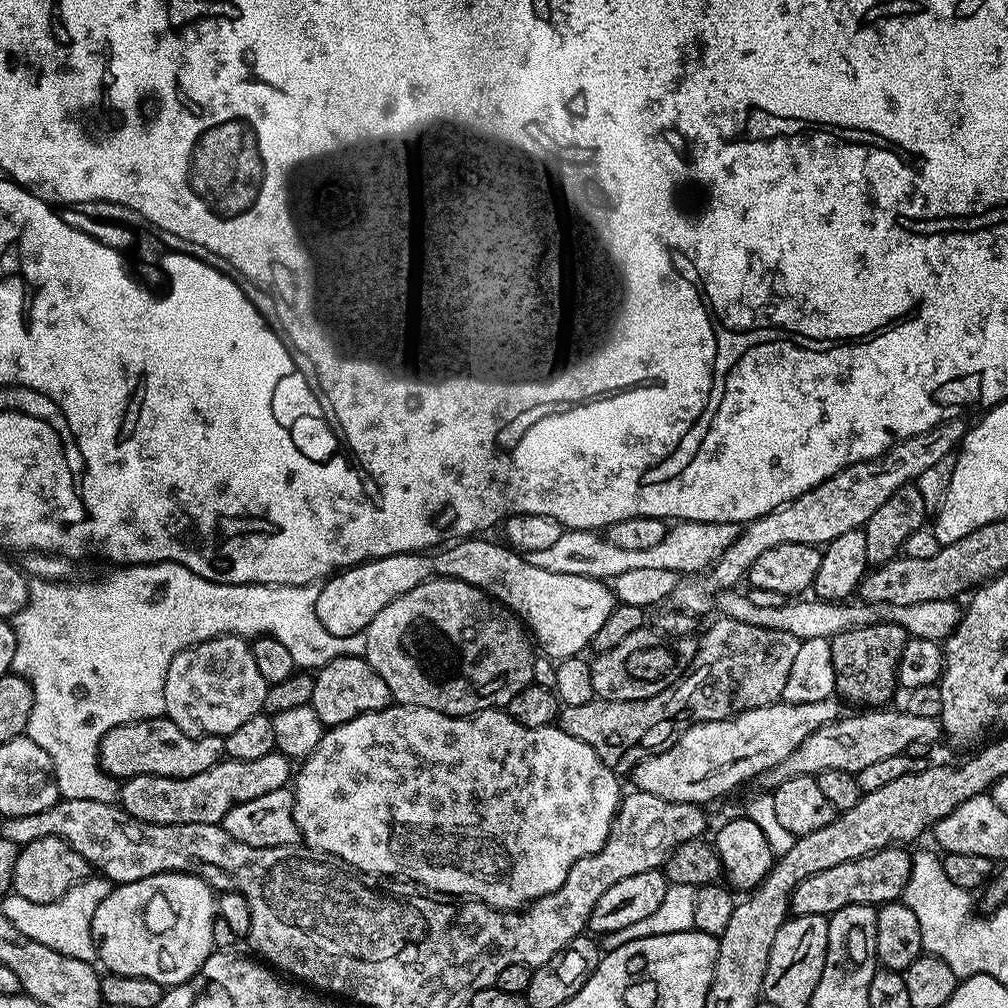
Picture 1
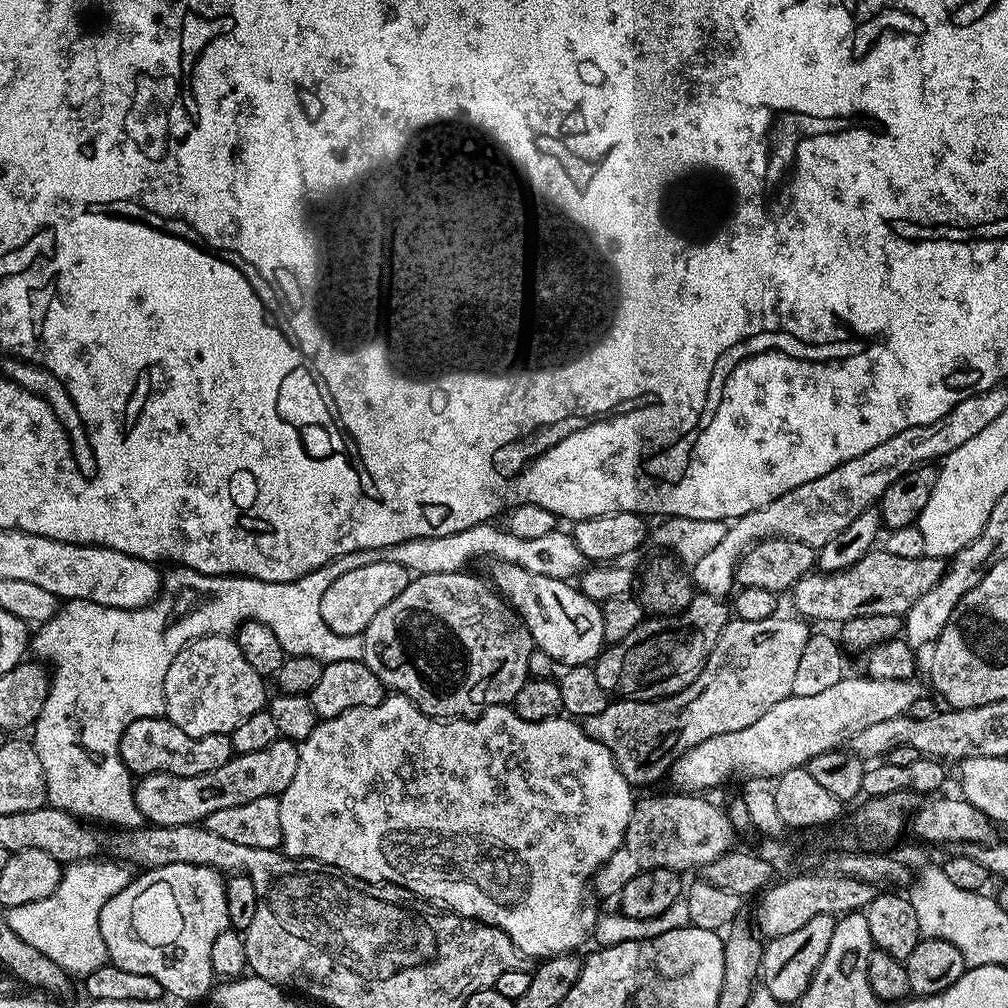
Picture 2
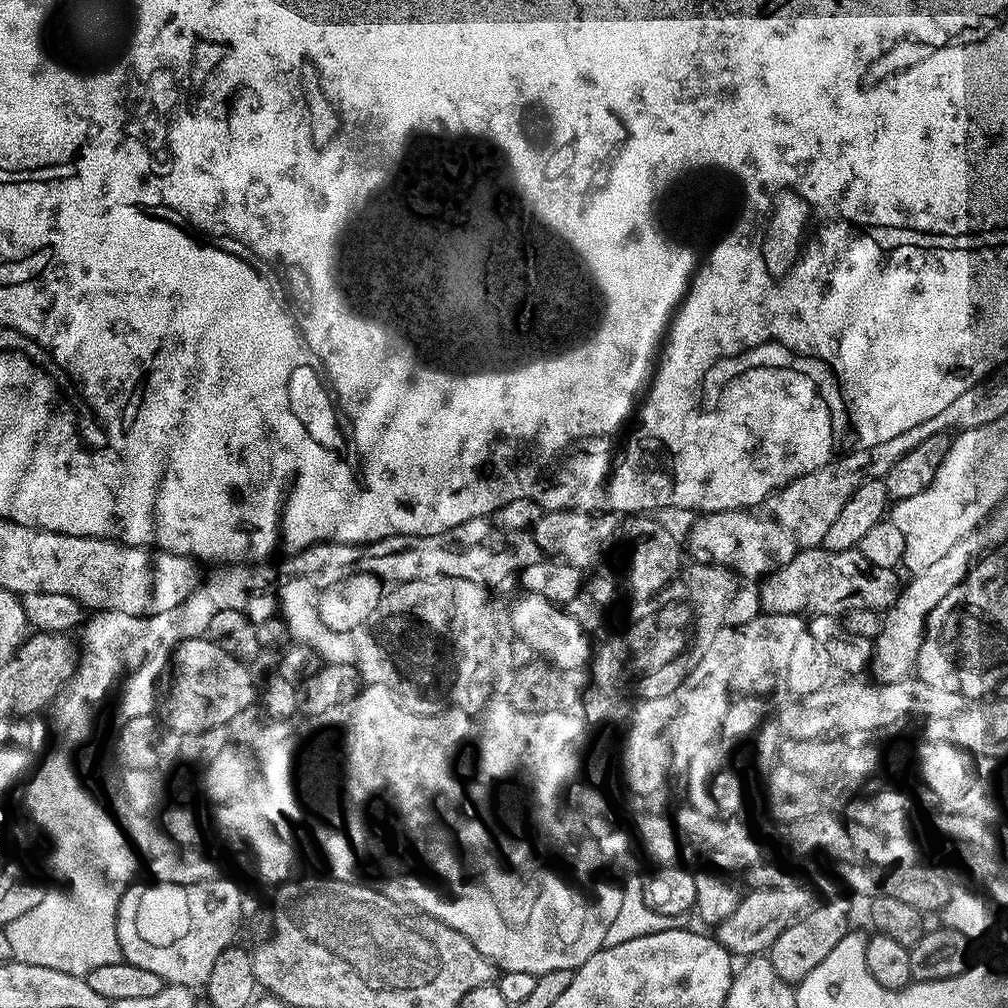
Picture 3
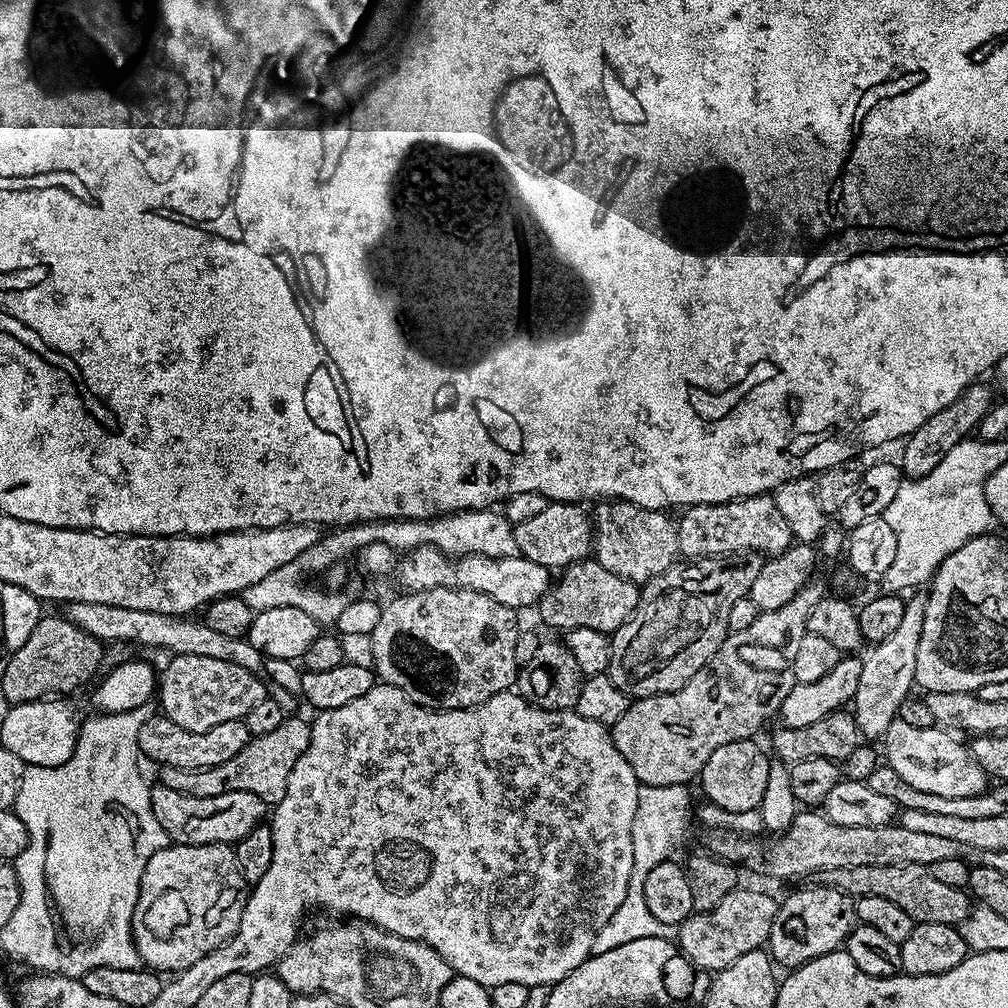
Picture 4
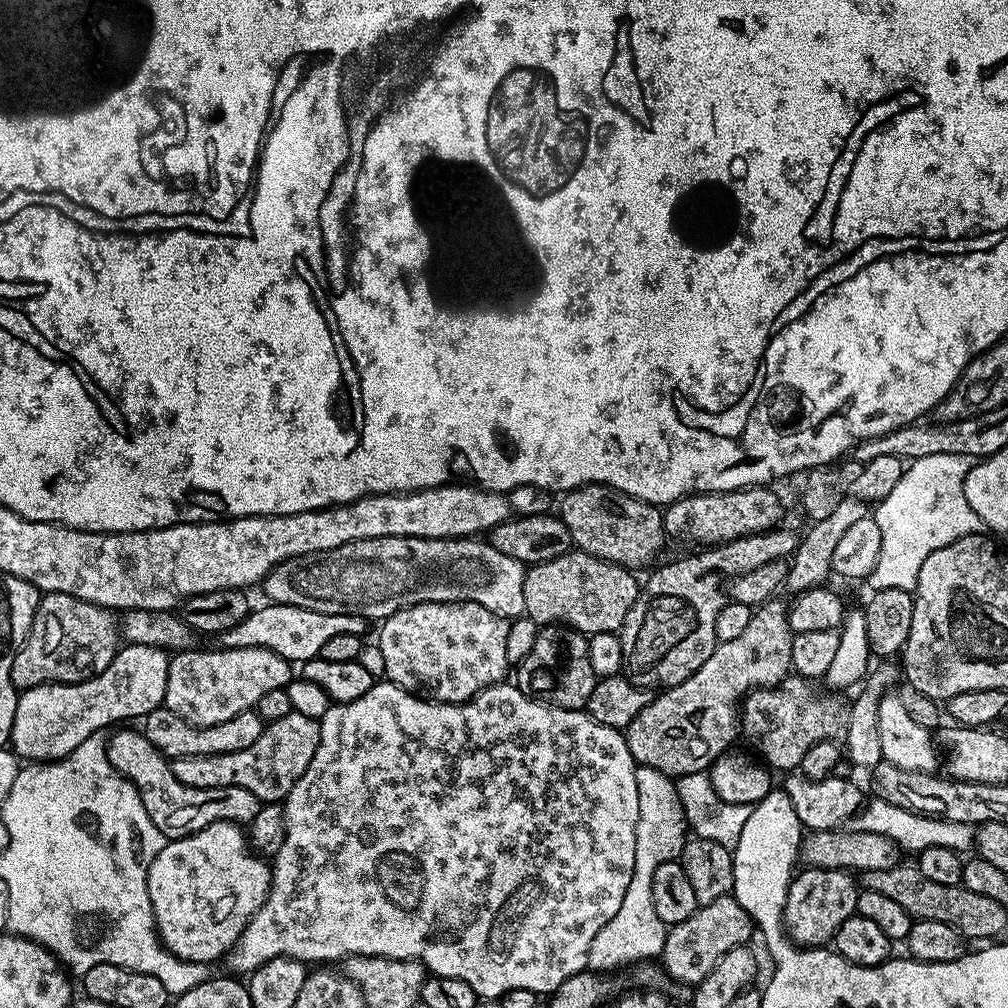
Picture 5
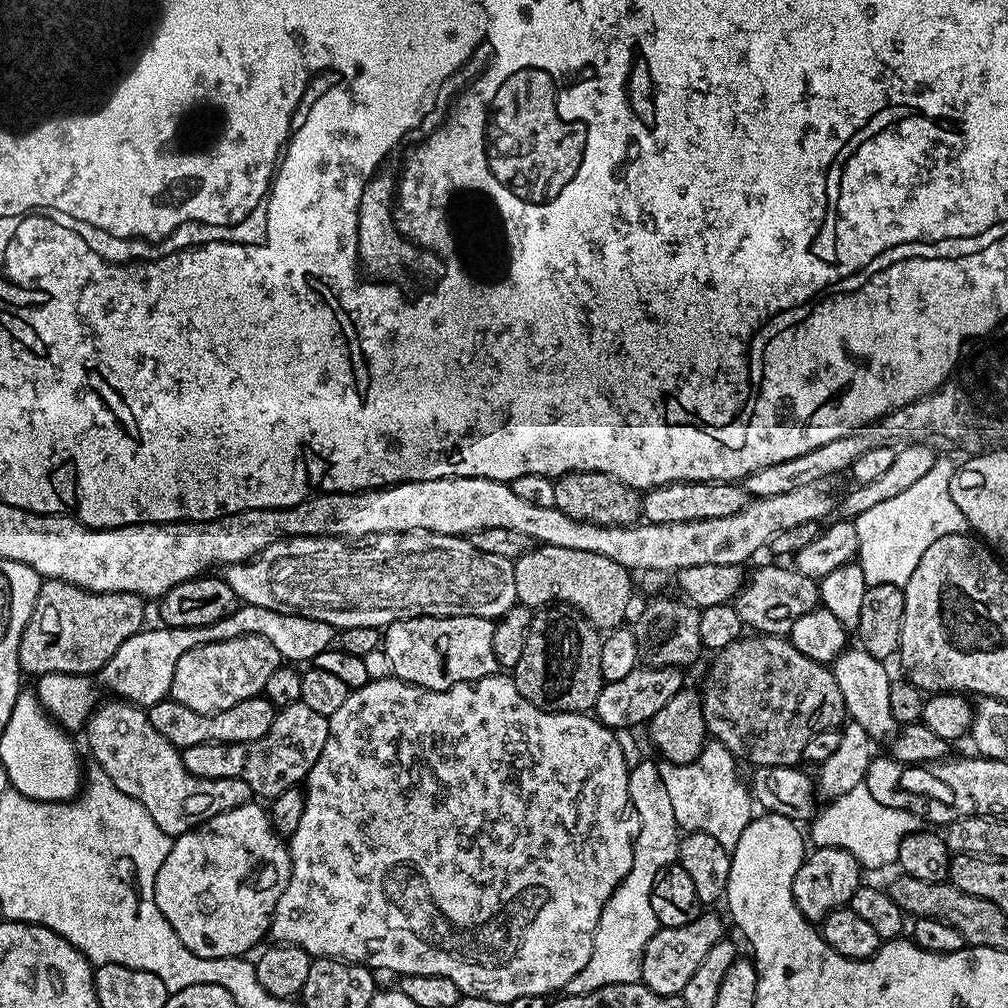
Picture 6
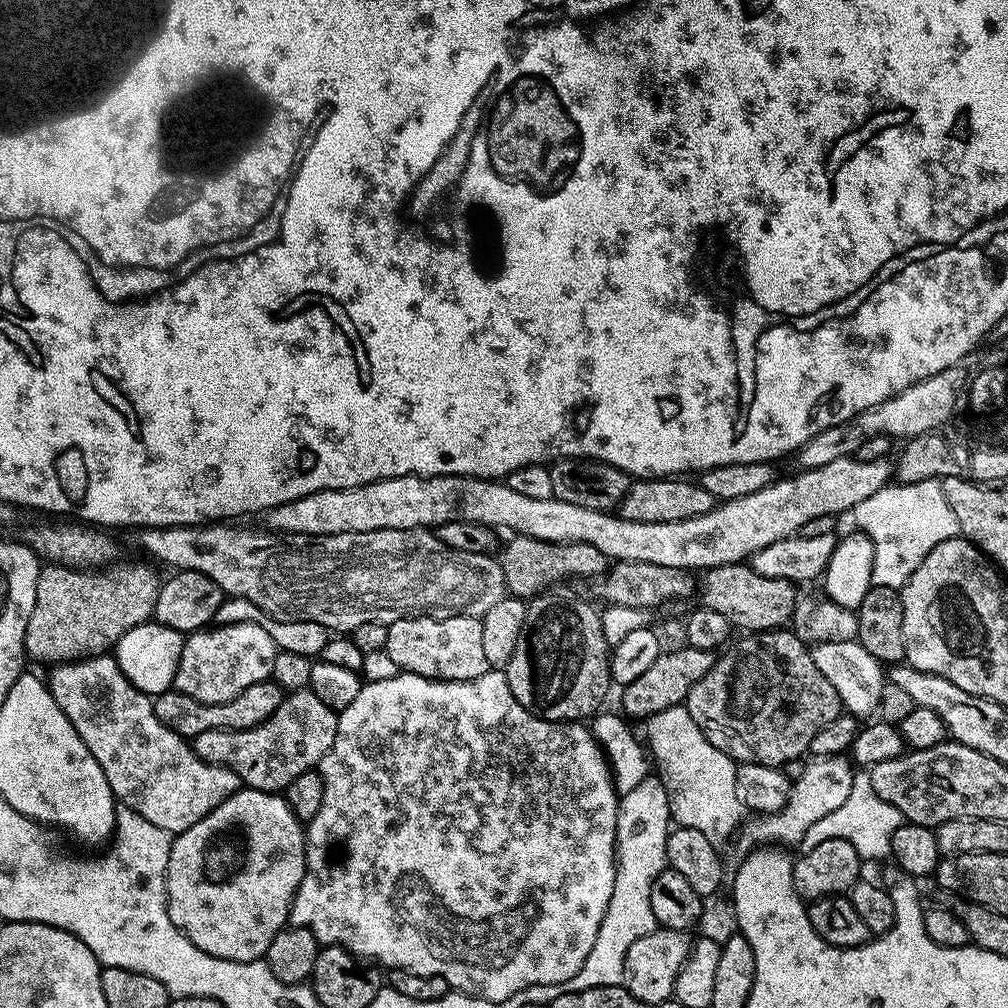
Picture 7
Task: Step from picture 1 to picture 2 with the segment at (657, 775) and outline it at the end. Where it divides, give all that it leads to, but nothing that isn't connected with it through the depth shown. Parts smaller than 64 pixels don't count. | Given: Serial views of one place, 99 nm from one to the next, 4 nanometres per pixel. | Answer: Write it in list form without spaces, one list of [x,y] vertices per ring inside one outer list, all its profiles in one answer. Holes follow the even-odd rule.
[[[867,674],[859,675],[845,675],[835,686],[829,686],[819,694],[782,698],[782,702],[766,710],[758,722],[742,730],[730,730],[730,734],[714,734],[714,738],[698,742],[698,746],[686,750],[672,763],[670,780],[685,793],[704,794],[707,788],[716,788],[731,776],[775,778],[786,774],[786,770],[805,767],[808,760],[818,754],[841,747],[851,741],[858,730],[866,730],[866,726],[874,726],[874,722],[886,722],[886,718],[905,715],[918,698],[926,695],[926,688],[916,678],[873,680]]]

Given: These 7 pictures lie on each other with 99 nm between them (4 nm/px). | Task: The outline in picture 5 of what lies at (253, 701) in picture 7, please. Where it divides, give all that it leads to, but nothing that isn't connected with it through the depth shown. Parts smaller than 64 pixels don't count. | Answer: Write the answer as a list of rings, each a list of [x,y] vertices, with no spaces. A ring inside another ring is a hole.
[[[163,706],[150,710],[150,714],[142,720],[142,731],[150,746],[168,757],[169,761],[174,758],[194,758],[202,754],[230,754],[234,750],[247,750],[252,743],[258,742],[258,738],[262,738],[265,727],[266,721],[254,710],[205,728],[198,728],[195,724],[186,722],[186,718]]]

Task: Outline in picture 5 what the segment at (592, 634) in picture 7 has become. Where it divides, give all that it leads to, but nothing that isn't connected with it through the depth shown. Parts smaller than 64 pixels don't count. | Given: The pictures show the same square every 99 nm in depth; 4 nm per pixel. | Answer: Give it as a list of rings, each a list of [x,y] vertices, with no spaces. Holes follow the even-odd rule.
[[[546,624],[539,629],[534,646],[529,654],[515,665],[514,683],[524,691],[524,695],[551,708],[575,708],[584,710],[588,707],[590,694],[594,694],[597,676],[590,662],[588,650],[589,637],[585,633],[569,628],[567,624]]]

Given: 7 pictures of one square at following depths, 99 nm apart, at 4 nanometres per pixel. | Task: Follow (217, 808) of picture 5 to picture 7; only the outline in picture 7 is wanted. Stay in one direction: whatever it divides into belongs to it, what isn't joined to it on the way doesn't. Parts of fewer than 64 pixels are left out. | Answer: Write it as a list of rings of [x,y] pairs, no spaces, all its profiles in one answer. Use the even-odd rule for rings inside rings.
[[[101,654],[70,660],[66,664],[55,665],[51,672],[52,677],[47,677],[46,683],[54,694],[54,702],[58,702],[62,714],[70,718],[70,726],[74,726],[74,730],[78,730],[78,738],[86,742],[86,750],[98,758],[98,766],[102,766],[102,774],[106,774],[113,796],[123,807],[142,814],[146,822],[154,822],[154,826],[173,834],[185,832],[242,787],[234,770],[202,762],[185,737],[174,734],[174,730],[158,722],[158,714],[154,714],[152,705],[153,697],[138,690],[125,678],[115,655]]]

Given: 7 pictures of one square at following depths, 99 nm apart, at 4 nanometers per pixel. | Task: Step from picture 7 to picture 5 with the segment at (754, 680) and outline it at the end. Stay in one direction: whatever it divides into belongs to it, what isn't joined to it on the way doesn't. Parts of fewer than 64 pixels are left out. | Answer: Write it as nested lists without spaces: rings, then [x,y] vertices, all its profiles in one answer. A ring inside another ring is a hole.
[[[789,674],[781,684],[772,688],[755,688],[744,697],[738,709],[738,728],[752,743],[751,751],[769,769],[781,768],[781,773],[788,774],[799,769],[810,746],[827,740],[842,742],[846,738],[852,705],[840,696],[843,695],[825,690],[811,679]]]

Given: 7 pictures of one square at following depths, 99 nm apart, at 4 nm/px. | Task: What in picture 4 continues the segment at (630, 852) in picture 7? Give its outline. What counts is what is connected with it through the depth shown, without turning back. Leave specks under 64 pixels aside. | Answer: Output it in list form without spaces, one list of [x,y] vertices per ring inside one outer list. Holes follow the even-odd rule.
[[[641,784],[638,790],[638,806],[634,810],[634,870],[630,874],[630,886],[626,890],[626,898],[622,898],[622,906],[606,922],[607,928],[628,928],[628,936],[620,936],[620,941],[634,942],[634,938],[666,938],[675,941],[678,936],[677,925],[658,922],[654,914],[650,914],[650,906],[646,906],[644,897],[644,883],[646,874],[654,870],[661,862],[659,855],[652,856],[652,852],[664,852],[660,854],[672,854],[676,843],[684,836],[688,828],[688,819],[693,819],[694,804],[692,808],[692,796],[688,793],[688,784],[675,784],[674,786],[650,786]]]

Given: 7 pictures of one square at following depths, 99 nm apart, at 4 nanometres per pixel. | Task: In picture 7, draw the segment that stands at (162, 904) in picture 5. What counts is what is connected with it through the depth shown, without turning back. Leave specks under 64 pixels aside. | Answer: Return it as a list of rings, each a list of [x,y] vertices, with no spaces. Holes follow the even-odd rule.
[[[242,786],[234,795],[226,798],[226,802],[222,802],[217,808],[210,810],[210,814],[206,814],[206,818],[194,822],[194,826],[190,826],[190,830],[179,833],[173,839],[166,877],[170,922],[174,922],[174,926],[178,926],[178,930],[182,930],[182,934],[186,934],[186,938],[190,938],[190,942],[194,942],[194,946],[198,946],[198,950],[202,950],[214,958],[226,958],[234,962],[250,962],[267,957],[270,942],[274,942],[277,934],[288,924],[288,911],[292,905],[292,899],[304,877],[306,870],[305,835],[305,825],[296,817],[294,810],[290,810],[283,795]]]

